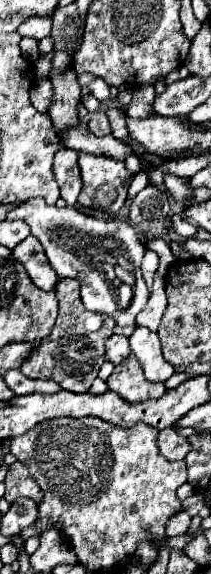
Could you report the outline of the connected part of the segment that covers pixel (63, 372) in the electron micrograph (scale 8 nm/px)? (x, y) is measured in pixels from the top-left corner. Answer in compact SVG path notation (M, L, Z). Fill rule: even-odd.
M60 279L56 285L56 297L58 297L56 325L50 337L46 337L46 341L34 347L34 357L30 357L30 361L26 361L20 371L28 379L50 379L56 381L66 391L86 393L92 381L98 377L102 363L106 361L104 343L112 335L116 321L108 315L84 309L78 293L78 281Z

